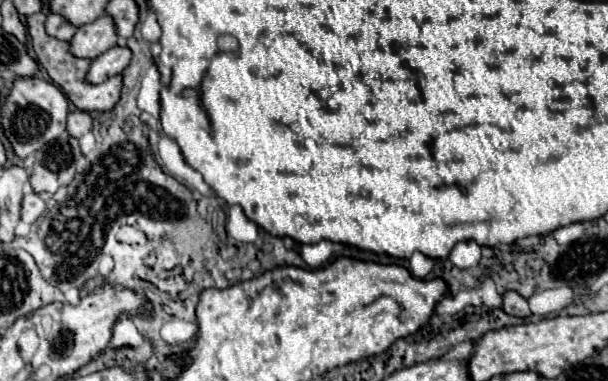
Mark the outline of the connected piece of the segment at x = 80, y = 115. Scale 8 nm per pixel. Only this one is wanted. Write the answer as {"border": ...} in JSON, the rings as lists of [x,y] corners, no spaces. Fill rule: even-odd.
{"border":[[[73,110],[73,112],[69,112],[69,118],[67,118],[67,132],[73,138],[79,138],[81,134],[91,130],[91,122],[93,122],[93,118],[91,118],[89,112]]]}

